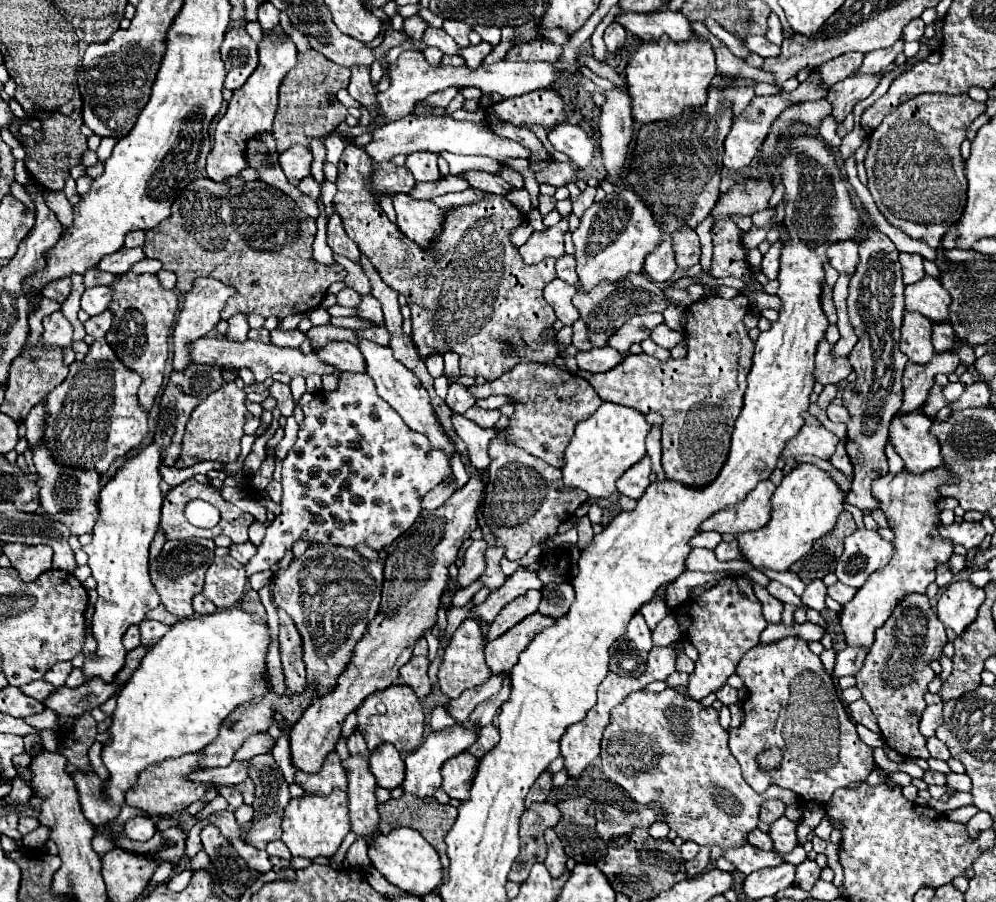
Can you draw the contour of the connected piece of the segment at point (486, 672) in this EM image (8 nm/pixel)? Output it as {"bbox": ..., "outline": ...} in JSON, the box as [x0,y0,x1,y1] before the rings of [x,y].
{"bbox":[438,619,492,699],"outline":[[[466,619],[454,631],[450,645],[444,653],[444,661],[442,661],[440,671],[438,671],[438,685],[440,685],[444,695],[456,699],[456,697],[460,697],[462,691],[482,685],[490,675],[492,675],[492,671],[484,661],[484,635],[480,631],[480,625],[474,619]]]}

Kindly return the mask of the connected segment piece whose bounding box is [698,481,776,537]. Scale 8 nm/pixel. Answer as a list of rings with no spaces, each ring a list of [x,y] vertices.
[[[762,481],[756,485],[744,501],[736,503],[734,507],[726,507],[722,513],[714,513],[708,517],[698,531],[718,531],[718,533],[730,533],[740,535],[752,529],[760,529],[770,521],[770,497],[774,493],[772,481]]]

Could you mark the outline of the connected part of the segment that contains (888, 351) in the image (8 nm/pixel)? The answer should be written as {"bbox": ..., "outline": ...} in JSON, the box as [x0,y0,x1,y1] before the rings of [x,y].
{"bbox":[842,227,908,511],"outline":[[[866,227],[866,239],[864,243],[858,243],[860,249],[860,263],[856,275],[850,279],[850,295],[848,295],[848,315],[850,323],[858,335],[858,343],[850,353],[850,363],[856,371],[856,381],[848,383],[842,393],[844,407],[850,413],[850,423],[848,423],[848,439],[846,439],[846,451],[850,455],[850,461],[854,465],[854,485],[848,493],[846,503],[854,505],[862,511],[872,511],[878,507],[876,499],[872,497],[872,481],[888,473],[888,459],[884,453],[884,447],[888,445],[888,427],[892,417],[898,413],[902,405],[902,373],[904,365],[908,363],[908,357],[900,351],[900,327],[902,327],[902,317],[904,317],[904,283],[902,283],[902,273],[900,273],[900,263],[898,263],[898,249],[894,243],[880,233],[878,229]]]}

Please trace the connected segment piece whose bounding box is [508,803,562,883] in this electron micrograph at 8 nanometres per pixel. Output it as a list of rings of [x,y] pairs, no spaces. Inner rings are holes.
[[[536,803],[524,811],[520,821],[520,853],[510,869],[510,881],[524,883],[532,865],[542,863],[546,859],[544,831],[548,827],[556,827],[560,819],[560,809],[550,803]]]

